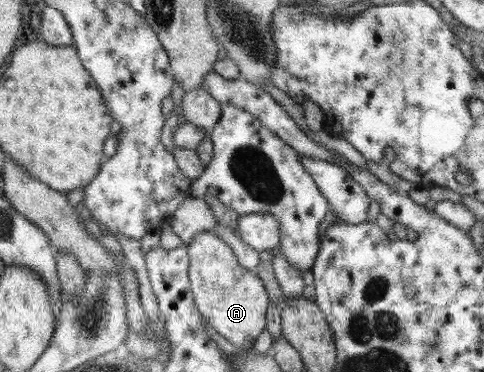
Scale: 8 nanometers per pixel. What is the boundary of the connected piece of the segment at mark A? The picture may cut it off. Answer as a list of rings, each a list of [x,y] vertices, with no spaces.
[[[197,232],[186,248],[190,261],[188,277],[191,292],[204,322],[235,347],[242,350],[252,348],[261,332],[266,329],[269,300],[264,283],[237,261],[231,247],[215,232]]]

